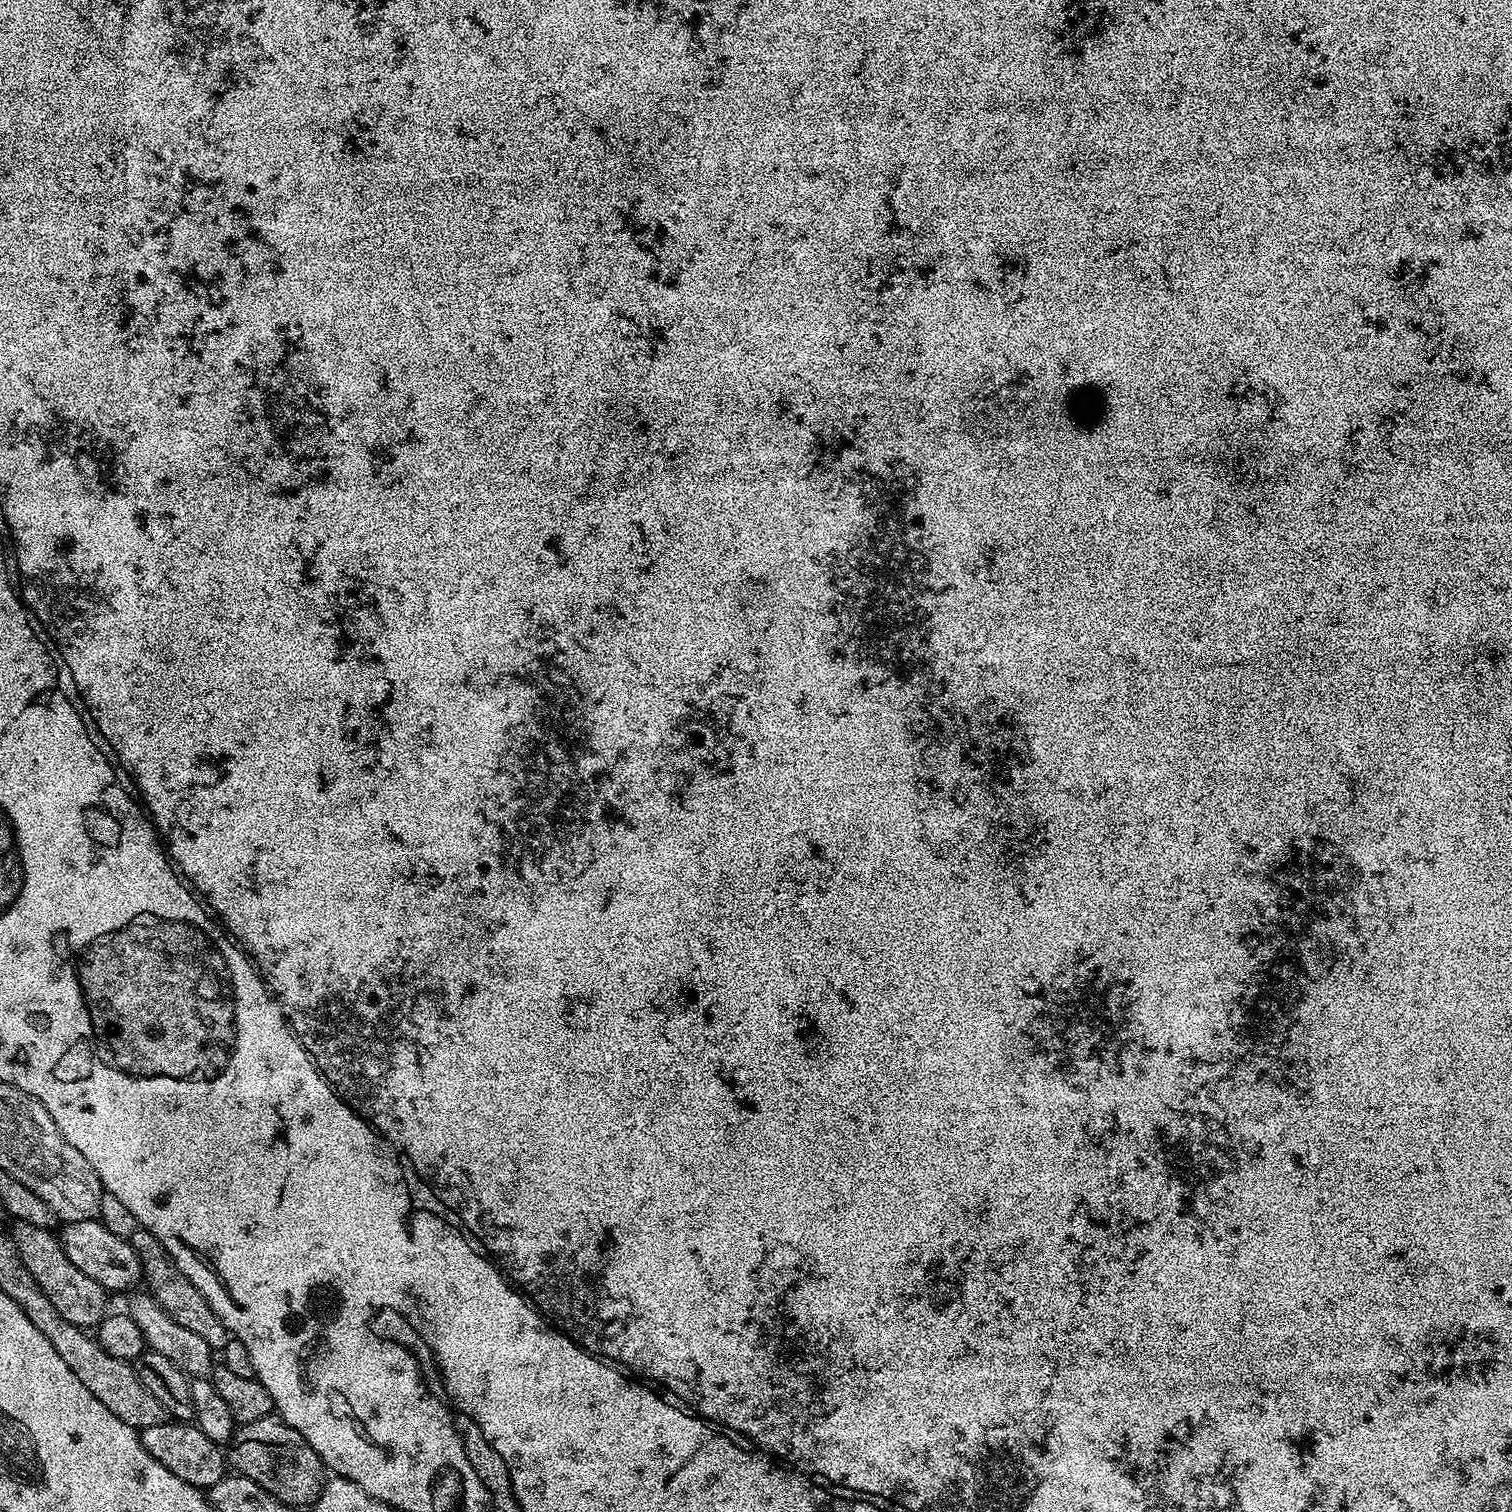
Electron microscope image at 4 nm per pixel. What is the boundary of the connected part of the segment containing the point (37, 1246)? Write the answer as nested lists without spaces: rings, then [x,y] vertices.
[[[21,1220],[15,1221],[11,1226],[13,1227],[10,1229],[12,1244],[18,1250],[26,1270],[34,1274],[34,1282],[38,1282],[42,1294],[50,1298],[54,1310],[58,1310],[58,1314],[62,1314],[66,1322],[77,1324],[85,1330],[95,1329],[109,1311],[109,1293],[98,1282],[94,1282],[94,1278],[82,1274],[82,1270],[78,1270],[74,1262],[70,1262],[66,1250],[60,1244],[60,1237],[55,1231],[30,1226]]]

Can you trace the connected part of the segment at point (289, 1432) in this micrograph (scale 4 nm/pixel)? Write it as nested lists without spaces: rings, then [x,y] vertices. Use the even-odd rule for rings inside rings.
[[[275,1415],[262,1418],[258,1422],[241,1424],[237,1427],[226,1448],[226,1460],[239,1475],[250,1478],[262,1490],[266,1490],[283,1504],[311,1506],[316,1502],[326,1480],[326,1469],[320,1463],[318,1454],[285,1420]]]

